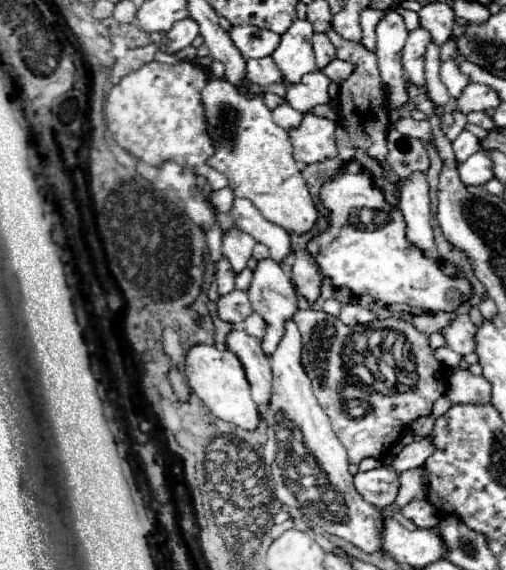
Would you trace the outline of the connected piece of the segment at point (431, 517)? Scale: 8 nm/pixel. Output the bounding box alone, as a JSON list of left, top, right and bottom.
[400,501,438,529]

